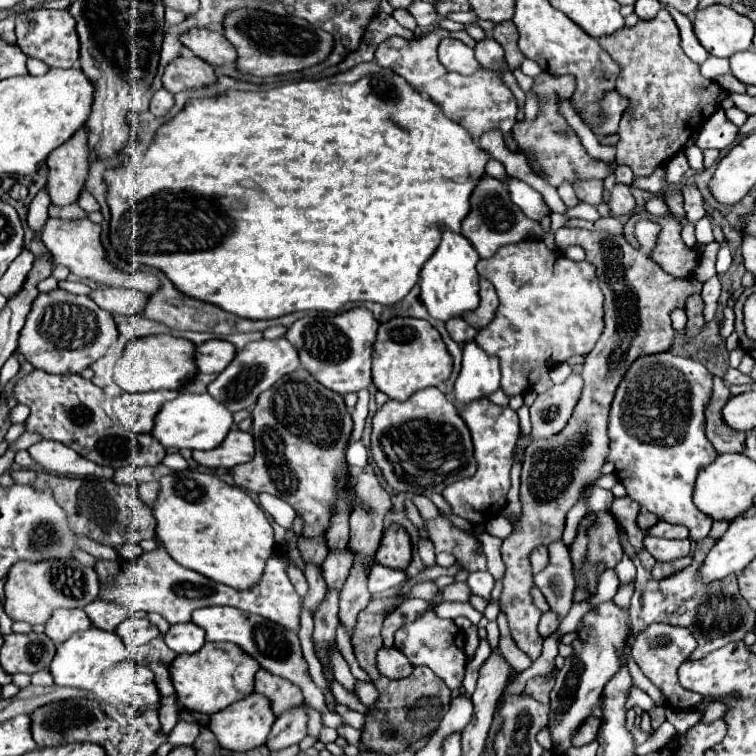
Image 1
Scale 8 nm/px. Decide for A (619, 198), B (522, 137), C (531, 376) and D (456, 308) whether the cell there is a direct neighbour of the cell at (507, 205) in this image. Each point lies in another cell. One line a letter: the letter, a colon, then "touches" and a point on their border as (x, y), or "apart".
A: apart
B: apart
C: touches (503, 245)
D: touches (471, 244)

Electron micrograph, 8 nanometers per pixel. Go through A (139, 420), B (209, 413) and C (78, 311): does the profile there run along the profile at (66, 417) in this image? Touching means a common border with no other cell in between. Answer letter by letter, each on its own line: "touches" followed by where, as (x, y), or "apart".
A: touches (134, 431)
B: touches (158, 441)
C: touches (55, 373)

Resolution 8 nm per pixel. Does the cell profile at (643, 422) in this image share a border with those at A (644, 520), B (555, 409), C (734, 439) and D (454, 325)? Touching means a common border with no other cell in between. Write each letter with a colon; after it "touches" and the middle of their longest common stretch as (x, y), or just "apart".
A: touches (651, 512)
B: apart
C: touches (705, 419)
D: apart

